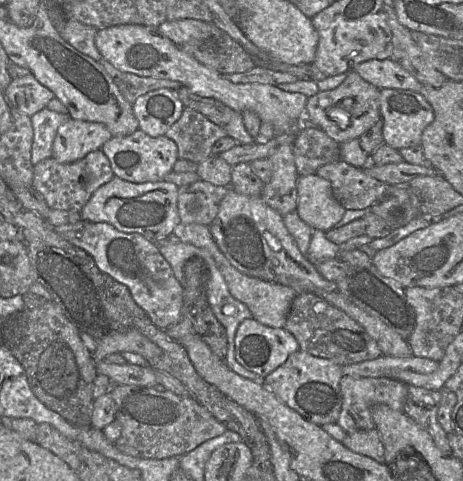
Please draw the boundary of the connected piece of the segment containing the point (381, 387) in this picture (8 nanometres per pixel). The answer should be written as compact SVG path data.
M343 375L340 380L340 391L342 395L342 408L337 424L347 433L358 430L370 430L375 428L371 415L371 407L382 403L394 410L403 411L407 398L408 385L389 377L352 377Z

